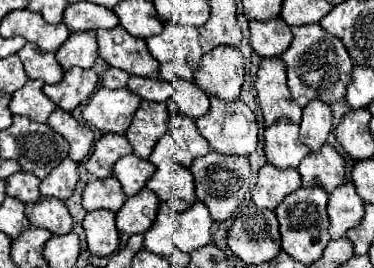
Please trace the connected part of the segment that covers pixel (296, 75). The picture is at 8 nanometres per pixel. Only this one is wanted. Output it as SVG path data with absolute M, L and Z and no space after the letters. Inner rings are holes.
M320 24L294 26L294 40L290 48L282 54L282 60L288 66L288 88L294 100L304 108L312 100L322 100L324 104L334 104L346 96L346 86L350 82L352 60L340 38L322 30Z

